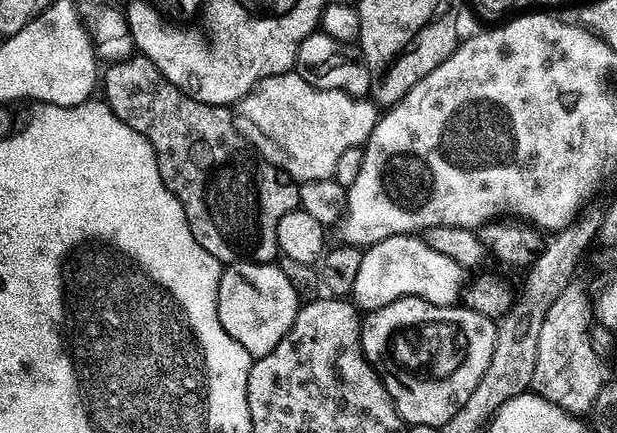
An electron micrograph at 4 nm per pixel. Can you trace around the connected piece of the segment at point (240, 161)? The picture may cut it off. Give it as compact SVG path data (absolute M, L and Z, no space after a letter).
M131 55L122 60L115 60L113 63L107 64L100 77L100 89L101 92L102 89L106 92L104 94L105 103L116 115L116 119L120 119L128 127L132 127L132 131L143 133L148 139L148 143L152 143L154 154L156 155L156 163L160 167L160 179L168 187L168 191L172 191L172 195L176 199L180 199L180 207L188 219L188 227L192 227L192 235L196 235L196 243L200 243L200 247L204 247L204 251L208 251L208 255L212 255L223 263L233 263L236 261L270 263L279 256L276 227L280 227L280 219L284 219L284 215L288 215L288 211L299 208L298 185L295 184L284 170L276 168L272 163L268 163L255 151L250 140L236 127L234 114L227 106L200 103L196 99L184 95L184 91L180 91L172 83L168 83L168 79L164 79L164 75L157 67L147 57L141 55Z

